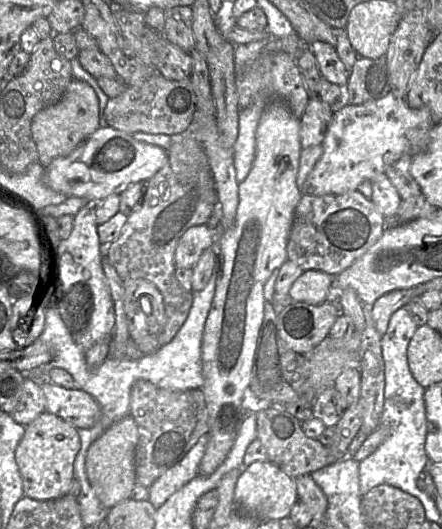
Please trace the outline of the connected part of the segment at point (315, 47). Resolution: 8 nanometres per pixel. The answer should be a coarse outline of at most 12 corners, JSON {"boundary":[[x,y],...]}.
{"boundary":[[315,41],[306,45],[321,77],[345,88],[350,72],[336,48]]}

